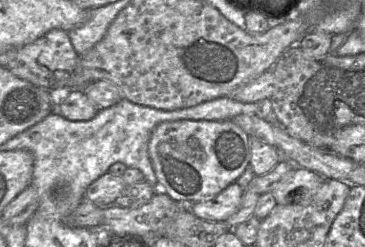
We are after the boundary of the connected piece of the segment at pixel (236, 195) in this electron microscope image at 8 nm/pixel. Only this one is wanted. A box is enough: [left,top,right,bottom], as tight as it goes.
[190,182,245,222]

